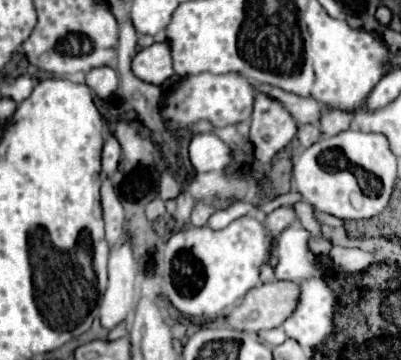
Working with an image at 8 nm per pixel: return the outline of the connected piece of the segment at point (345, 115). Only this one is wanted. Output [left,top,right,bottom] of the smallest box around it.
[320,108,356,136]

